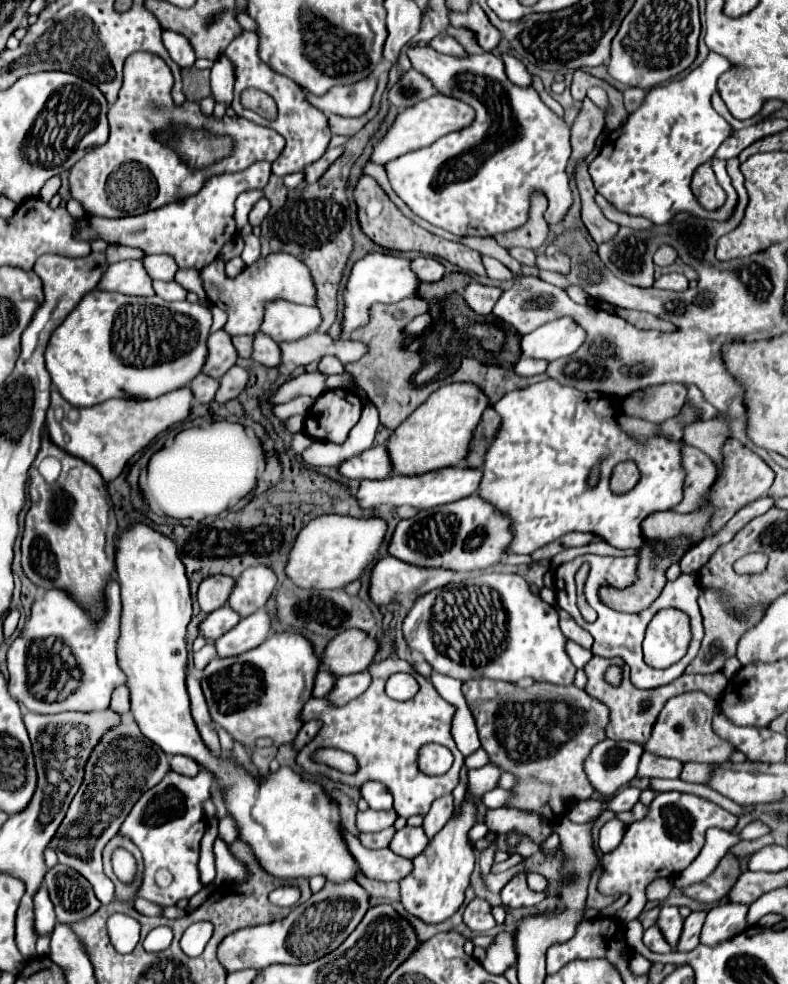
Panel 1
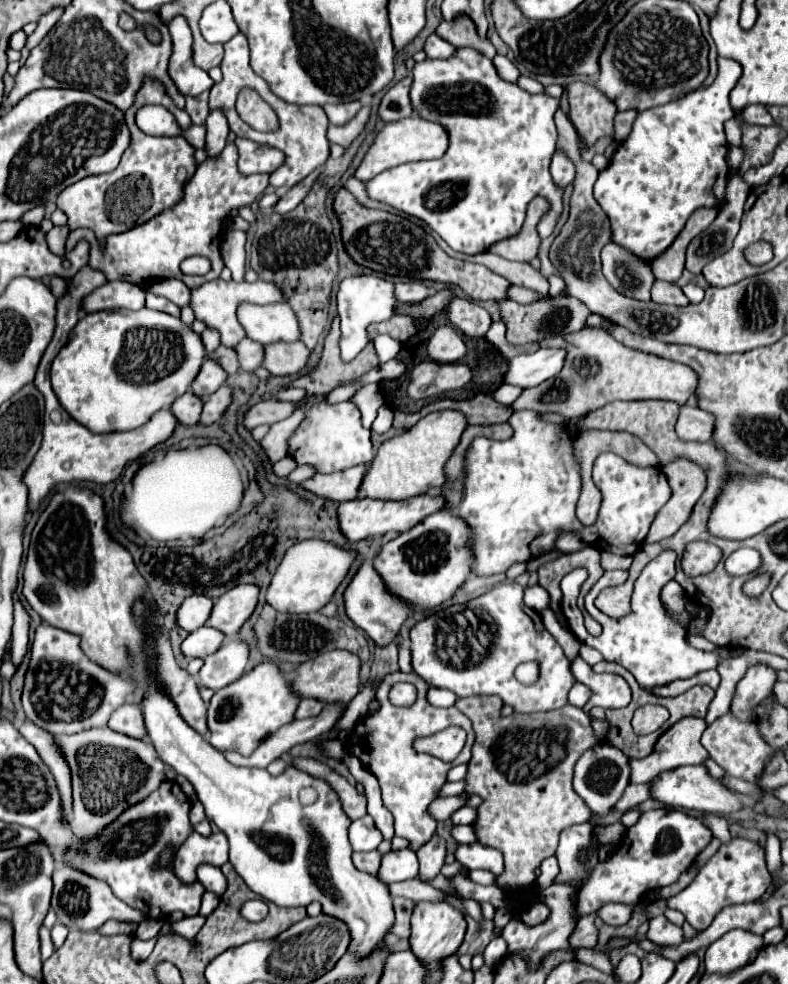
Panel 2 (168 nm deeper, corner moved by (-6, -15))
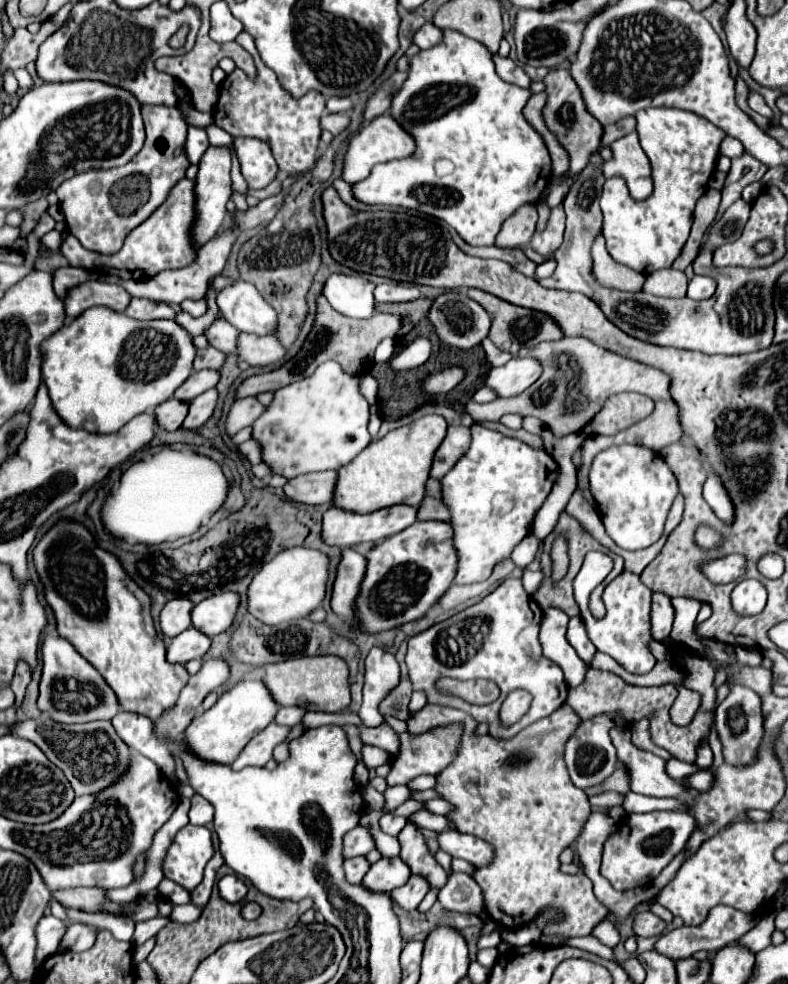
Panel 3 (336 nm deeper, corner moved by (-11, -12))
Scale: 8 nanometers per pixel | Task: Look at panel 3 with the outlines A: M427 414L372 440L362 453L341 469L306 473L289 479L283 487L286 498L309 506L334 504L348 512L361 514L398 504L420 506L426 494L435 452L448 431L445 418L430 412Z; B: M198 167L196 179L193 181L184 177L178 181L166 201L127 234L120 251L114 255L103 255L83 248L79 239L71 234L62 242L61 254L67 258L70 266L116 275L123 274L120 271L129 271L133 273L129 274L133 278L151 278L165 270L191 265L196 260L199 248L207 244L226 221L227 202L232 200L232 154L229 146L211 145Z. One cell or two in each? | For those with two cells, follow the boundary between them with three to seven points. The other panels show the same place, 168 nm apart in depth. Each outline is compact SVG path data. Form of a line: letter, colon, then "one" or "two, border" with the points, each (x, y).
A: two, border (336, 470), (337, 476), (335, 478), (334, 496), (331, 499), (332, 503)
B: two, border (194, 181), (195, 218), (190, 231), (191, 243), (198, 248)

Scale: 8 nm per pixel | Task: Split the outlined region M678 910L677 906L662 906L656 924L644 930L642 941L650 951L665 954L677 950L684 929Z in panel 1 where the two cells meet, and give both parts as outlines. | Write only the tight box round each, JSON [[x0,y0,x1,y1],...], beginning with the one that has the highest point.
[[656,906,684,950],[642,924,673,953]]

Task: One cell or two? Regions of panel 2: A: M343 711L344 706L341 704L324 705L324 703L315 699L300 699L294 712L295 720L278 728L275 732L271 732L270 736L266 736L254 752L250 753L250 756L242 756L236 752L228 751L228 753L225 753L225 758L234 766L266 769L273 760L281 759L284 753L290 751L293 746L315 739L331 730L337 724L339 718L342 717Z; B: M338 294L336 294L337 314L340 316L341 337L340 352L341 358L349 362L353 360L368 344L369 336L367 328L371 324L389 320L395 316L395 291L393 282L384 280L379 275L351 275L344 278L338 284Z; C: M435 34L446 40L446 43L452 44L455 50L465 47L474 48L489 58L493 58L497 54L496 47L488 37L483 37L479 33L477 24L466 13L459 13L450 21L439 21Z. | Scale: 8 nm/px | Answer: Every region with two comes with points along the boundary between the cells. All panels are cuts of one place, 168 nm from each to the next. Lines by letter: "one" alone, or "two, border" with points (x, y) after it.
A: two, border (325, 705), (319, 714), (295, 720)
B: one
C: one

